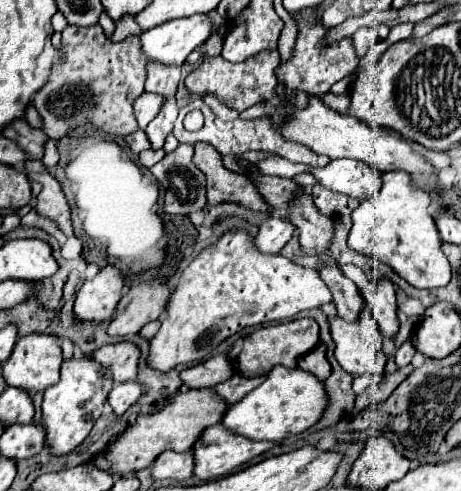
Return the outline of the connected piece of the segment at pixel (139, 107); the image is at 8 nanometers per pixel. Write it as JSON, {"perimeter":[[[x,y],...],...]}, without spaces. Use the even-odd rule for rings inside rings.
{"perimeter":[[[144,92],[144,94],[134,102],[134,112],[136,112],[138,124],[140,124],[142,130],[156,118],[156,114],[158,114],[160,108],[162,108],[162,104],[164,104],[164,96],[160,96],[160,94],[150,94],[150,92]]]}

